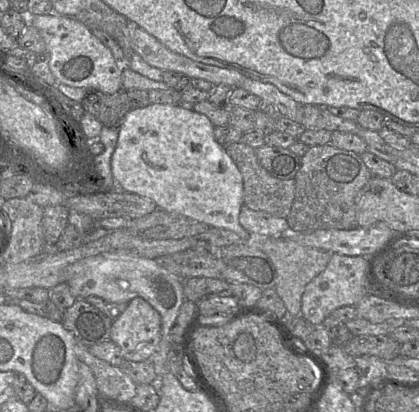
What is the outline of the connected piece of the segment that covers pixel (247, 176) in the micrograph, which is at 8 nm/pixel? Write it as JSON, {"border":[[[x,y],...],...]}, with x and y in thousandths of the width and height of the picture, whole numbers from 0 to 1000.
{"border":[[[575,342],[544,350],[537,359],[580,427],[580,498],[656,527],[685,529],[704,481],[704,434],[675,437],[652,430],[616,393],[609,362]]]}

